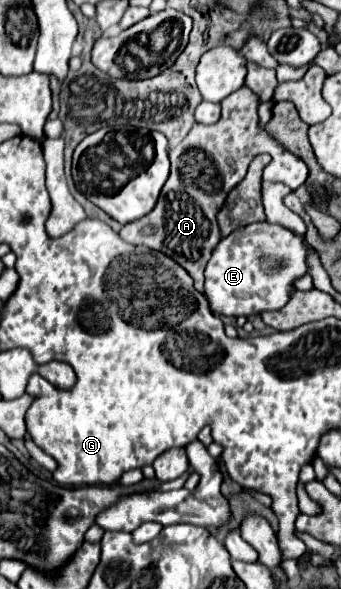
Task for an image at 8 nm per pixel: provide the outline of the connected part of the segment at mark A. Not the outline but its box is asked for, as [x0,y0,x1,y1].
[120,86,308,292]

